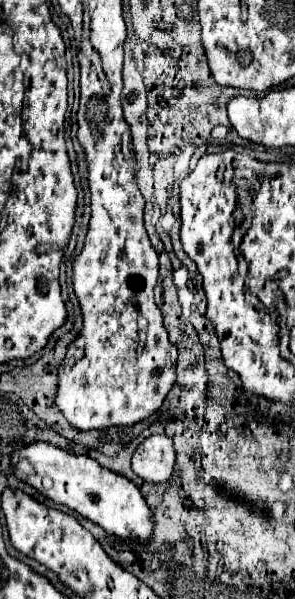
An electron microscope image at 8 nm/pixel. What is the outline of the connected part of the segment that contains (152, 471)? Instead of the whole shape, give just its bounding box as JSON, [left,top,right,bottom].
[133,436,177,484]

